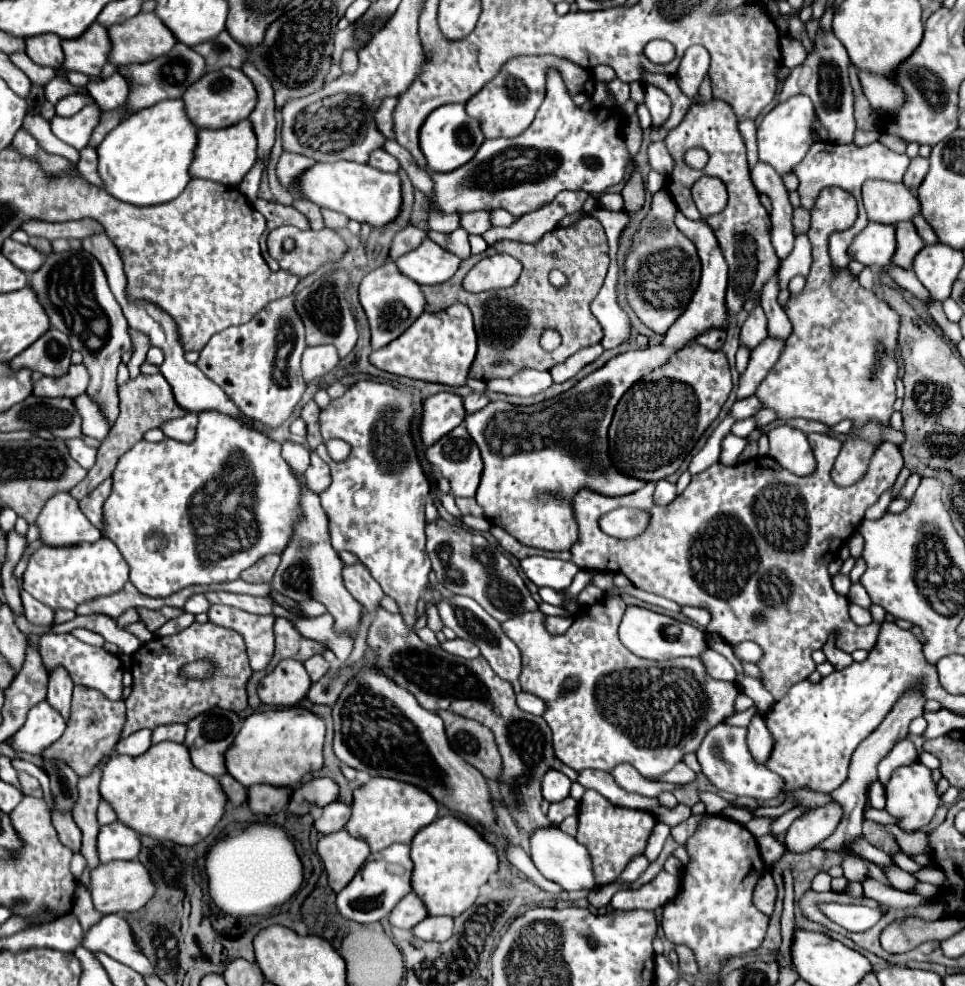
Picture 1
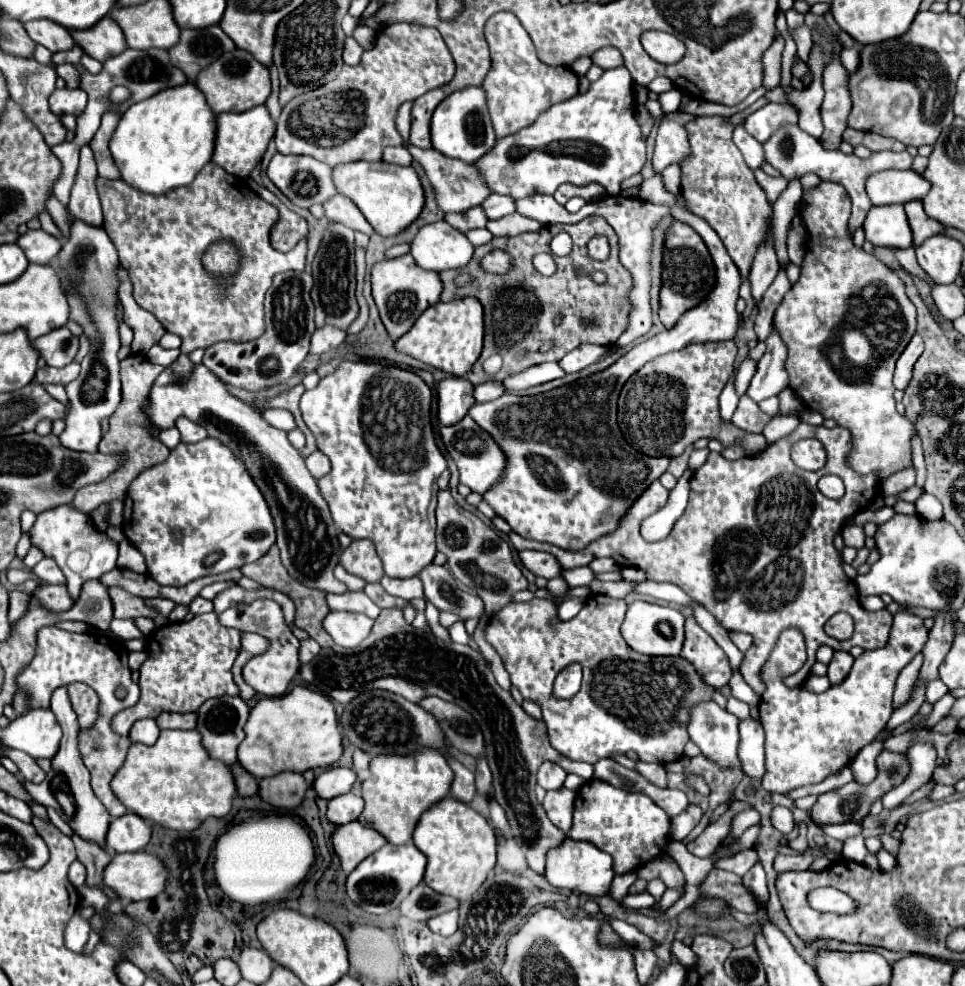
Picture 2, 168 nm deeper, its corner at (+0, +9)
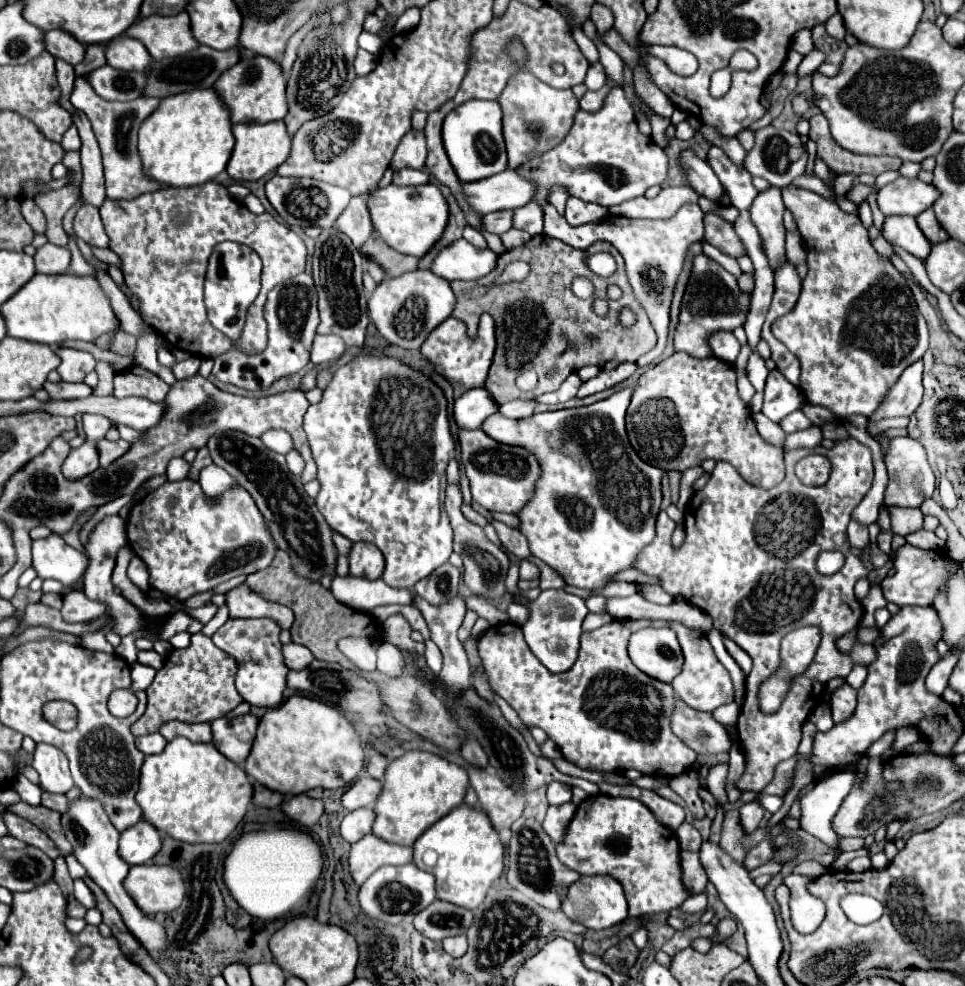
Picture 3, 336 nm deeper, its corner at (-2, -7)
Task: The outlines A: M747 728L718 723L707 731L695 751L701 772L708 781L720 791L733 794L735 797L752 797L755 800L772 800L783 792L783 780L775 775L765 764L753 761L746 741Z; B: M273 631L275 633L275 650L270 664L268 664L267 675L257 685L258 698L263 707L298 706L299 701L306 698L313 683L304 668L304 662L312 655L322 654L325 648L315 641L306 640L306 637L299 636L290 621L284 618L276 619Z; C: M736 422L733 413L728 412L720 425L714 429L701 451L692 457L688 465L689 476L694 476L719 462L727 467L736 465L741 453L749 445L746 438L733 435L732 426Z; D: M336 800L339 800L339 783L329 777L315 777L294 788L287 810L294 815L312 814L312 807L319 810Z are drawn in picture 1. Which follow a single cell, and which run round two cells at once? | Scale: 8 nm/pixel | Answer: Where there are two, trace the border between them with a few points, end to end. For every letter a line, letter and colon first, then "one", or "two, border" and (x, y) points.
A: one
B: two, border (303, 664), (294, 658), (284, 658), (267, 671)
C: two, border (730, 432), (719, 443), (718, 461)
D: one

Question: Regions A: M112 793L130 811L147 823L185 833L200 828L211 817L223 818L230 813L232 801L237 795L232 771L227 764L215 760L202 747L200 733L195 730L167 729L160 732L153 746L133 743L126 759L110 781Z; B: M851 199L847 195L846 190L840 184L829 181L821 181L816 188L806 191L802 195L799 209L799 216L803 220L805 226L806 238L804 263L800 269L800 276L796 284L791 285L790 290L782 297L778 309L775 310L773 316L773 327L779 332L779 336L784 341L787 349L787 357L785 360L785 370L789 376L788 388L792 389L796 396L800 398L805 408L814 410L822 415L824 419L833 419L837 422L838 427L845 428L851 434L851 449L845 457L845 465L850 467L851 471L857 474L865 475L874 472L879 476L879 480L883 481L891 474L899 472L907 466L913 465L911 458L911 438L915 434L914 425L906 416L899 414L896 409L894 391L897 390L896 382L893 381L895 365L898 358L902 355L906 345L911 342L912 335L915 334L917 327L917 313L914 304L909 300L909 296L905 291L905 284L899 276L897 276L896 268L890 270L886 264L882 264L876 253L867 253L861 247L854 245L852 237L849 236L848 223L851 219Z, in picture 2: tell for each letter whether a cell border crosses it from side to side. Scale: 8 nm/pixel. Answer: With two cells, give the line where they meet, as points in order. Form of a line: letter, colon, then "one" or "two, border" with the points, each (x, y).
A: one
B: one

